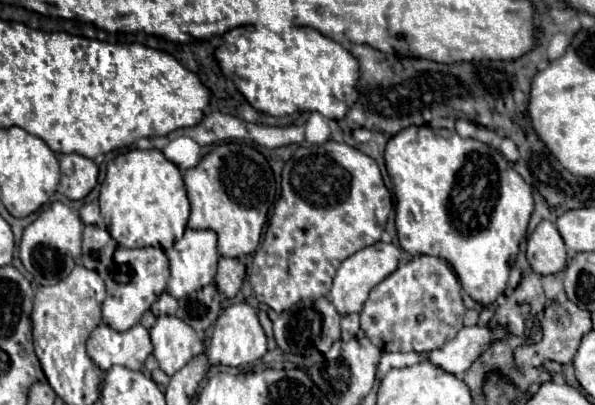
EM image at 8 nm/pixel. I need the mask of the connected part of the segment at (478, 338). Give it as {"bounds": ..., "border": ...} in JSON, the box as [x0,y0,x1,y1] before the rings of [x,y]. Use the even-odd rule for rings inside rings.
{"bounds":[428,325,506,377],"border":[[[502,325],[490,329],[490,327],[462,327],[458,335],[450,341],[446,341],[440,349],[434,349],[428,353],[428,361],[446,373],[452,373],[456,377],[464,375],[468,367],[474,363],[476,355],[488,347],[488,339],[500,339],[506,331]]]}

